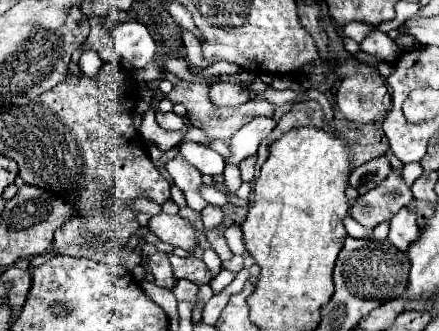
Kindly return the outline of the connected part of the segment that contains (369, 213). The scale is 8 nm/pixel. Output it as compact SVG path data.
M392 170L378 188L354 200L350 216L362 226L374 228L380 222L388 222L410 200L412 200L410 188L404 184L400 172Z

